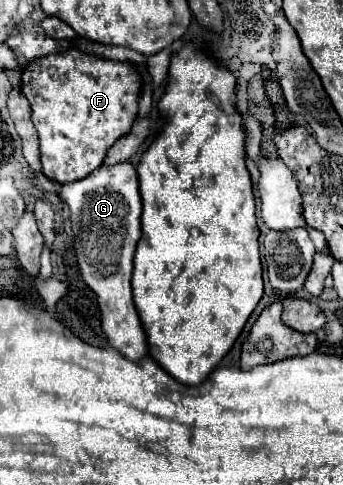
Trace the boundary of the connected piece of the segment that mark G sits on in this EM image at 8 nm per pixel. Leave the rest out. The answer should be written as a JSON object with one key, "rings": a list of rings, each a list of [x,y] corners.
{"rings":[[[123,161],[113,167],[101,165],[85,179],[59,185],[57,195],[69,205],[77,265],[83,281],[97,295],[97,307],[101,311],[101,329],[109,345],[131,361],[145,357],[147,337],[131,295],[133,253],[137,241],[141,239],[143,207],[135,165],[131,161]]]}

